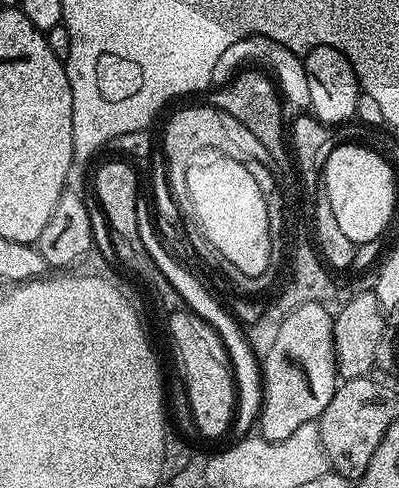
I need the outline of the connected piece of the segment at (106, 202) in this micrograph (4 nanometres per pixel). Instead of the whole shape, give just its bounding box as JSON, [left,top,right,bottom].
[93,158,186,315]

